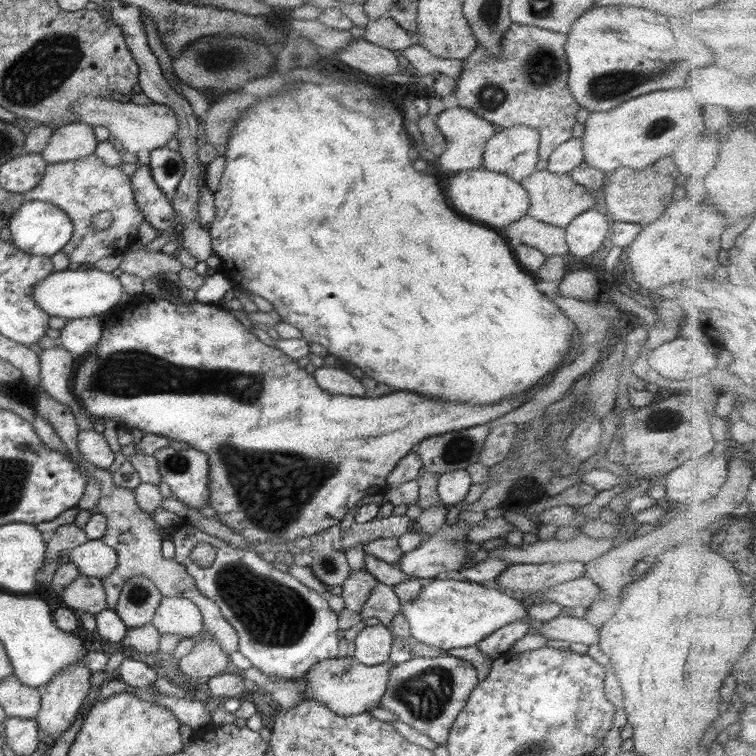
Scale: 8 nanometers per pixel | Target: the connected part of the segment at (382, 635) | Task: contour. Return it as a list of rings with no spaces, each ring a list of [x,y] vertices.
[[[380,623],[364,627],[355,636],[353,658],[361,664],[373,666],[388,661],[391,652],[392,635],[388,628]]]

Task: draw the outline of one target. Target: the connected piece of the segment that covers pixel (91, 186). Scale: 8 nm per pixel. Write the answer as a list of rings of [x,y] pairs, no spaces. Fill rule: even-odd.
[[[93,154],[69,162],[46,163],[44,175],[40,178],[39,183],[33,189],[23,194],[23,197],[27,201],[49,202],[63,210],[69,217],[73,232],[71,238],[69,238],[69,242],[60,251],[69,257],[69,263],[71,262],[71,264],[81,264],[83,262],[93,264],[106,256],[121,256],[133,244],[138,242],[137,227],[144,218],[135,204],[130,176],[123,174],[120,165],[107,166]],[[99,211],[109,211],[111,213],[111,224],[105,230],[95,230],[91,226],[91,217]]]

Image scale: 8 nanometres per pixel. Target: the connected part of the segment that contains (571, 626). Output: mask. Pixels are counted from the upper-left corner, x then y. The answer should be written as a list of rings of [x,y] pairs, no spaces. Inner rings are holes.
[[[572,614],[558,615],[552,620],[543,622],[541,628],[533,630],[532,634],[542,635],[546,640],[565,640],[589,644],[597,643],[598,630],[590,626],[583,618],[577,618]]]

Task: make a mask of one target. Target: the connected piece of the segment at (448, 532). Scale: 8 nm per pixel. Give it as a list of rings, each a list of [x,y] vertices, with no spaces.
[[[458,519],[454,520],[454,523],[451,526],[443,525],[429,537],[429,540],[425,540],[408,554],[403,553],[397,565],[398,570],[401,570],[409,577],[432,580],[439,572],[451,572],[451,570],[465,568],[471,558],[466,552],[469,541],[465,537],[465,531],[468,525]]]

